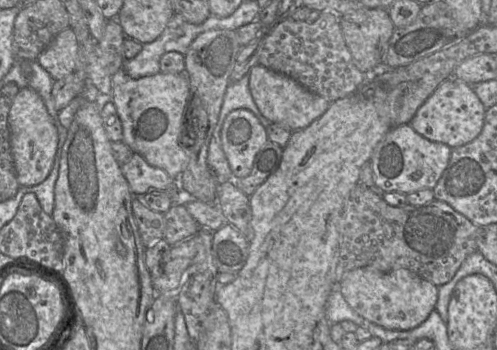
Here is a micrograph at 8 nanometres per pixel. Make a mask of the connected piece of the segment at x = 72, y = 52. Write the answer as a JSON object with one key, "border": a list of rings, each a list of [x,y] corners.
{"border":[[[67,28],[56,35],[37,61],[54,80],[59,80],[74,70],[78,52],[76,35],[71,28]]]}

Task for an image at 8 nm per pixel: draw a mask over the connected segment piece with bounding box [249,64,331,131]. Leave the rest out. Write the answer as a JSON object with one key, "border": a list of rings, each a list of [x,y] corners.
{"border":[[[257,64],[249,72],[249,88],[255,104],[271,123],[291,131],[309,126],[322,116],[331,105],[326,98],[317,95],[294,79]]]}

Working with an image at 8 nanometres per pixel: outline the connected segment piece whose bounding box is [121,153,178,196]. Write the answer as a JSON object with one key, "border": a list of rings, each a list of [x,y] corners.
{"border":[[[134,153],[131,159],[121,165],[121,171],[134,196],[154,191],[178,188],[177,180],[164,170],[151,166],[141,155]]]}

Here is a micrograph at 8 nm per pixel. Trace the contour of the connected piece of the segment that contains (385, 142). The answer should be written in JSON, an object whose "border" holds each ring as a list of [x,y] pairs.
{"border":[[[409,123],[393,127],[376,145],[369,161],[375,187],[384,192],[403,194],[425,188],[433,189],[448,166],[451,151],[448,145],[423,137]]]}

